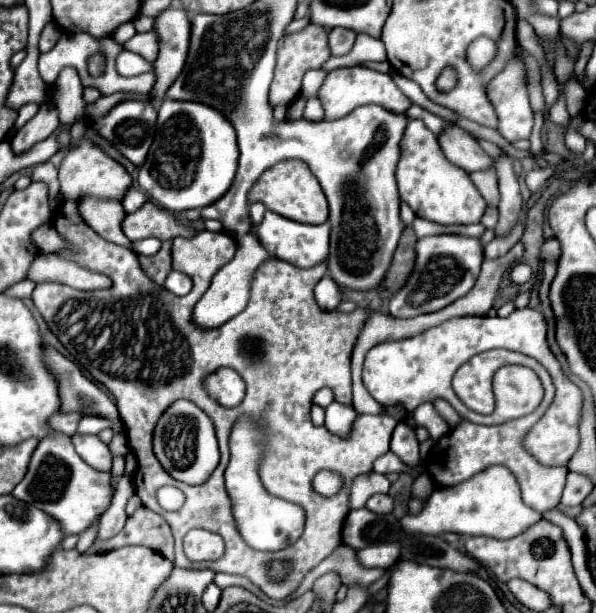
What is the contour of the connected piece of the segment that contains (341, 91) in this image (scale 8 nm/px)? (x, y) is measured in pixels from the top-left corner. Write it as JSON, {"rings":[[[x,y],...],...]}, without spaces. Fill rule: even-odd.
{"rings":[[[351,67],[351,69],[331,71],[325,77],[325,83],[321,85],[317,97],[321,99],[323,109],[325,109],[325,119],[329,119],[329,121],[341,119],[347,113],[351,113],[355,107],[361,107],[367,103],[377,103],[393,113],[405,113],[409,109],[409,99],[401,91],[397,91],[397,85],[393,83],[391,77],[371,71],[367,67]]]}

